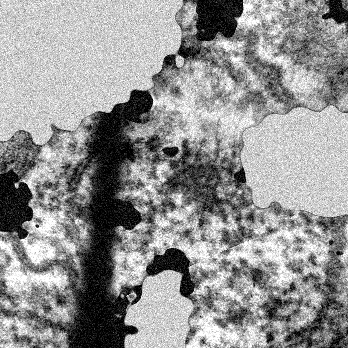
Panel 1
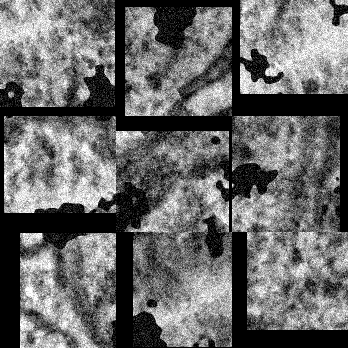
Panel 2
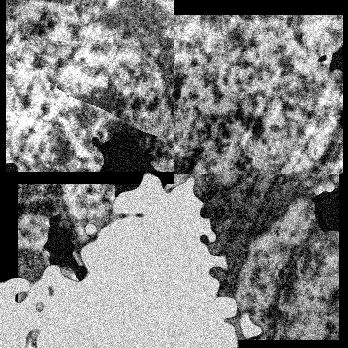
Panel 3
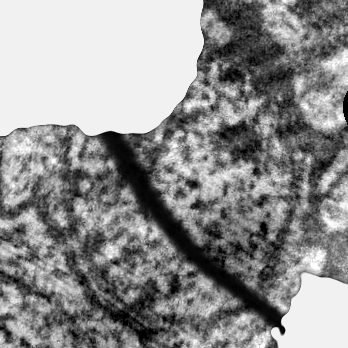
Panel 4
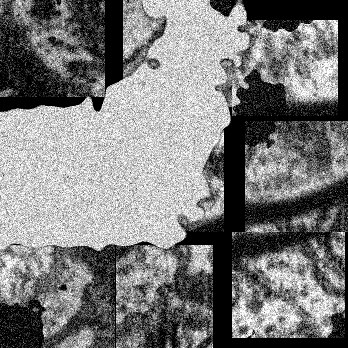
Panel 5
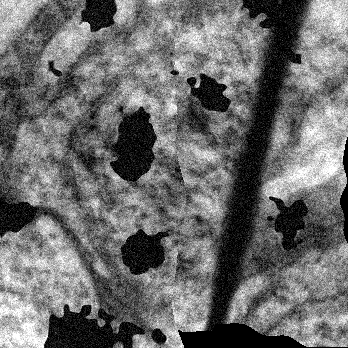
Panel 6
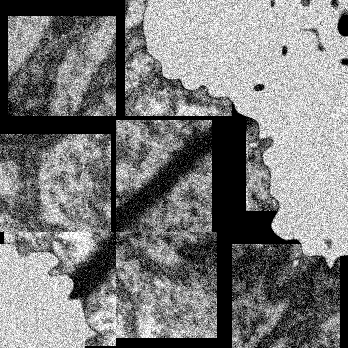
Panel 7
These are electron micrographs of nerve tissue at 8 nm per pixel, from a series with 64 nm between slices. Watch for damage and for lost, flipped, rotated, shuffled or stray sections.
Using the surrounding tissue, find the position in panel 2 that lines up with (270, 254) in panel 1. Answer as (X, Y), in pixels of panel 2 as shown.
(237, 220)

